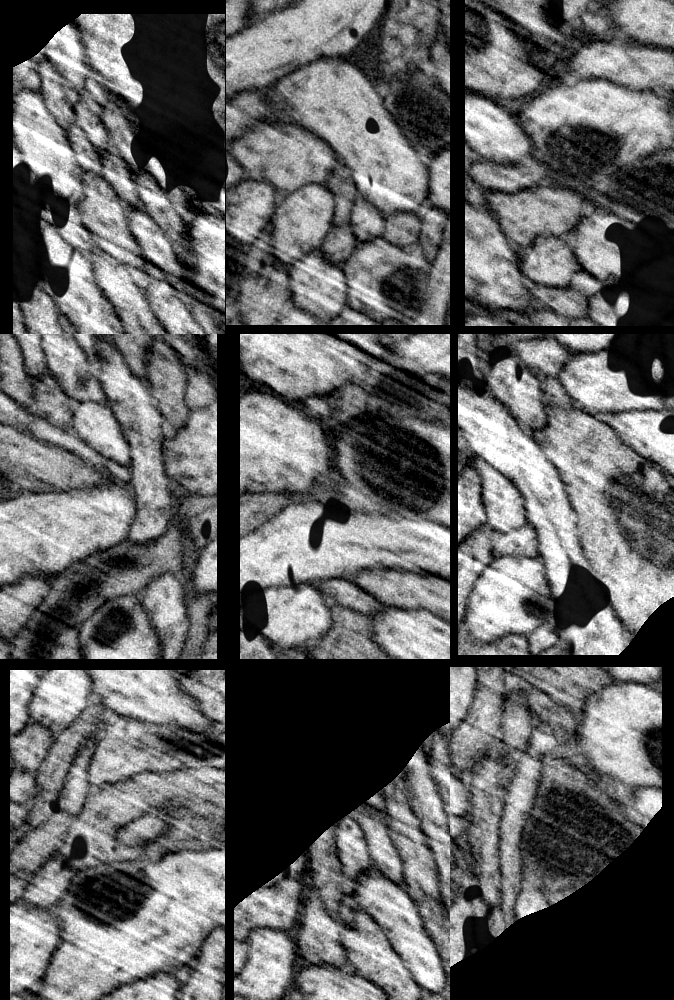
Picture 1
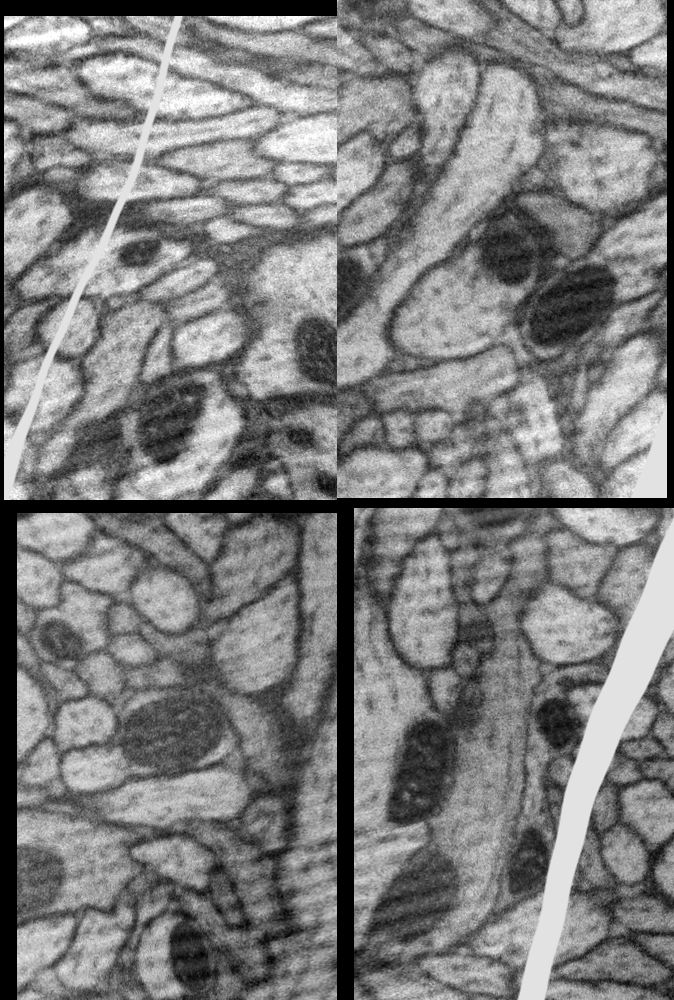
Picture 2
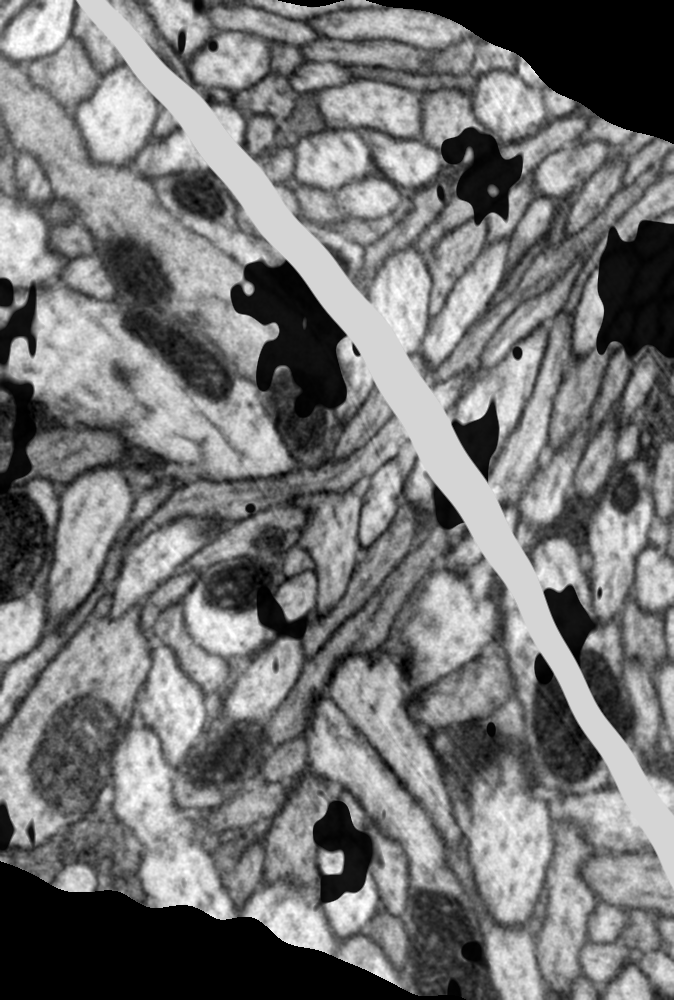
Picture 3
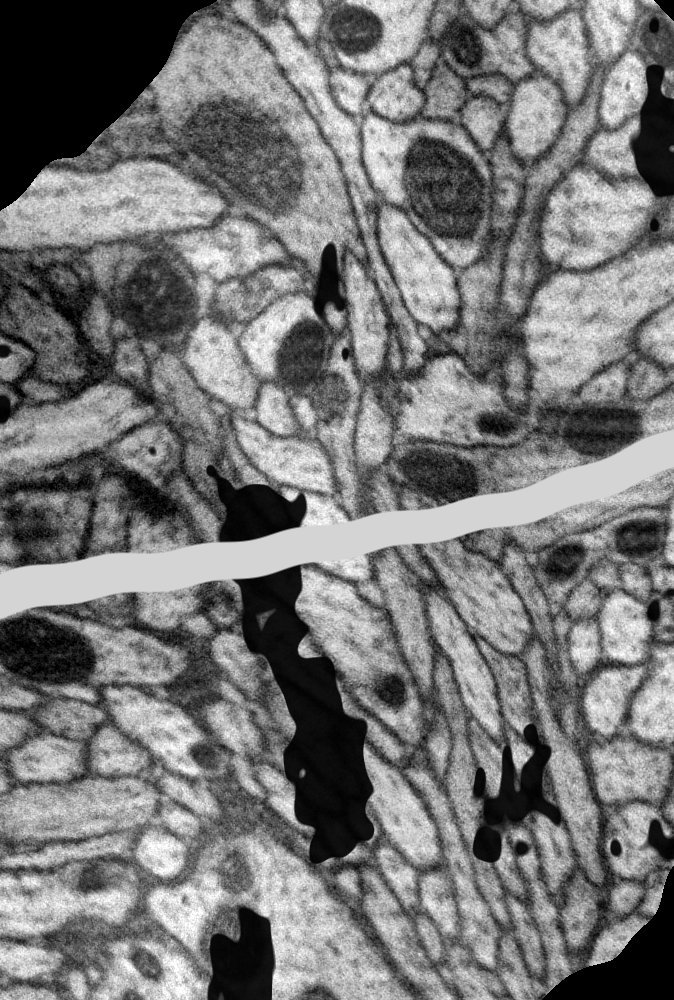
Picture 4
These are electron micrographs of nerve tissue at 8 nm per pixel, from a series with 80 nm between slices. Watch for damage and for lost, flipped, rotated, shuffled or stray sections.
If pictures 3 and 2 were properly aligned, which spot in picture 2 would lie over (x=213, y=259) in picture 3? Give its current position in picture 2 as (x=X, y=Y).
(x=512, y=761)

